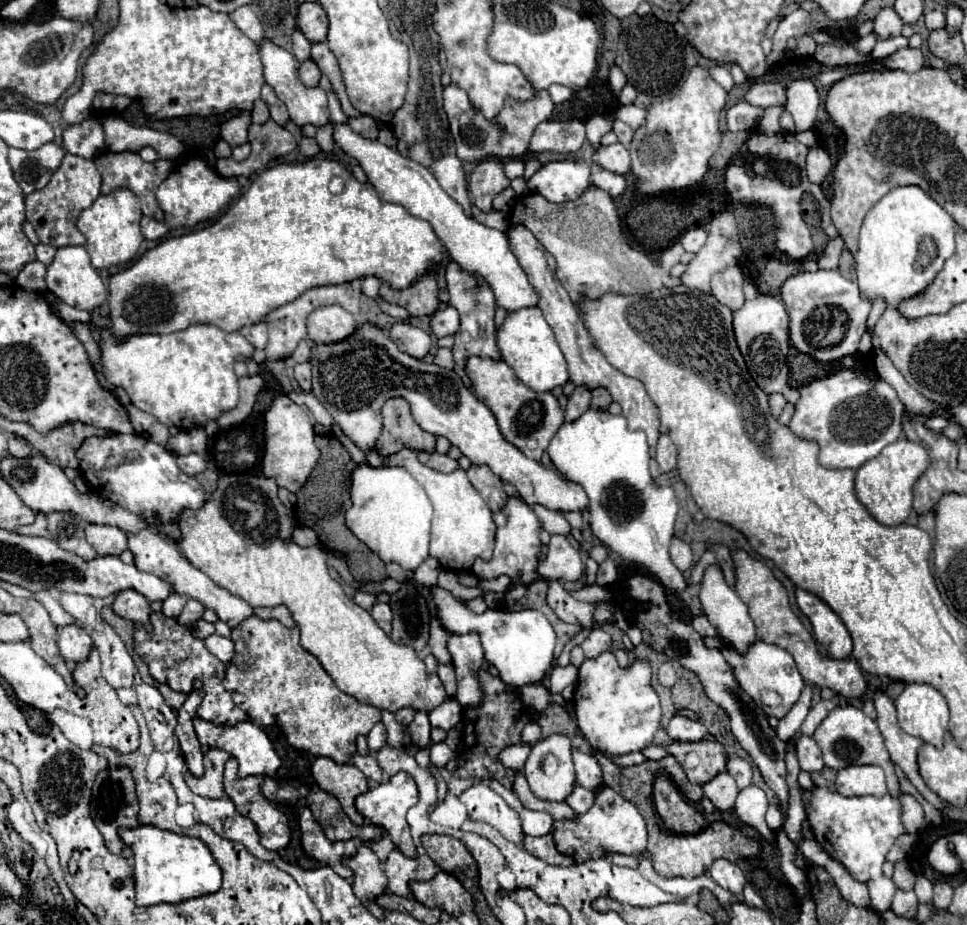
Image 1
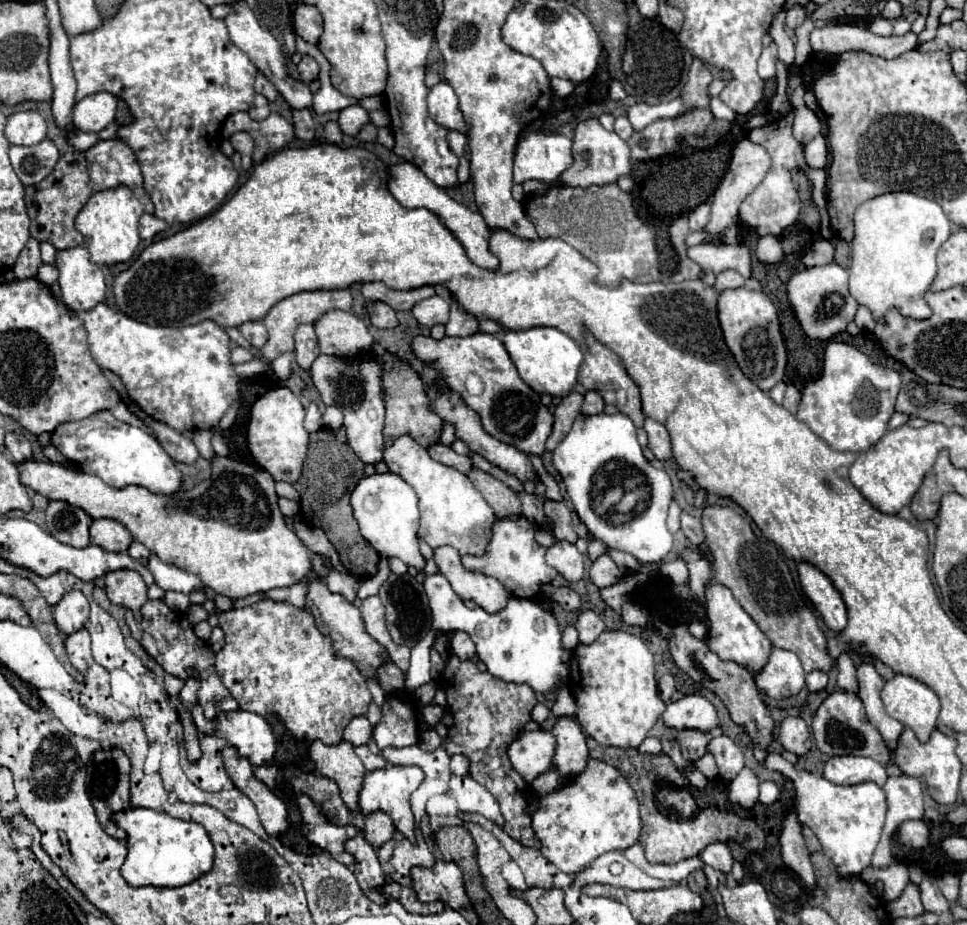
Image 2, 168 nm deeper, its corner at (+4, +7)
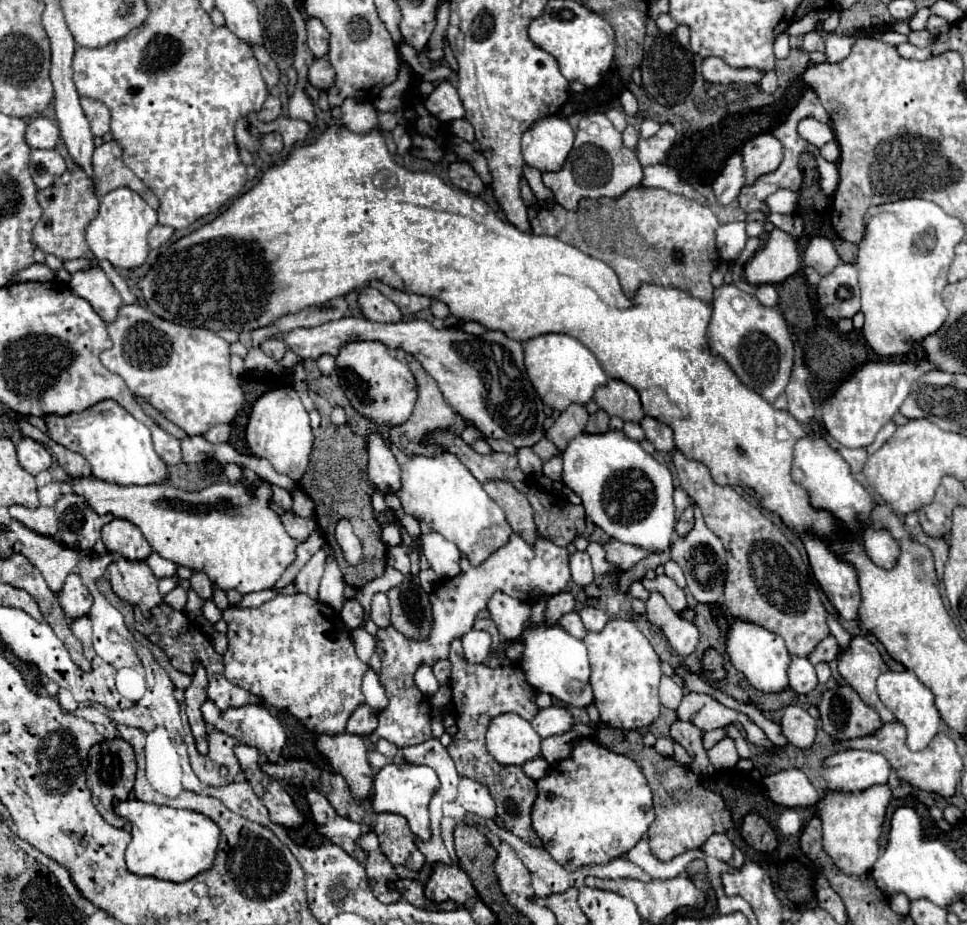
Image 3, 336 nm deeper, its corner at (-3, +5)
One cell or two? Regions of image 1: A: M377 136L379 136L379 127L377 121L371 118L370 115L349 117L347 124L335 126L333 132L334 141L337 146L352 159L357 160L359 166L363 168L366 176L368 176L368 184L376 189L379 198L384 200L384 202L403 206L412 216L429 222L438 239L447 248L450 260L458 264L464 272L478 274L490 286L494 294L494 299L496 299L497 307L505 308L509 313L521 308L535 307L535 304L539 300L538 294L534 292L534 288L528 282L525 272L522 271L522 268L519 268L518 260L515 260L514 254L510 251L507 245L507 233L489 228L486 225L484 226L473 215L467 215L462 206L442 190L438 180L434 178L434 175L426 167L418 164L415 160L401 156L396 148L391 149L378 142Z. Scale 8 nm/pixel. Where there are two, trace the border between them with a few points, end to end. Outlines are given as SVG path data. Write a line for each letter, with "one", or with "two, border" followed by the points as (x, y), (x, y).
A: two, border (346, 125), (357, 133), (376, 140)

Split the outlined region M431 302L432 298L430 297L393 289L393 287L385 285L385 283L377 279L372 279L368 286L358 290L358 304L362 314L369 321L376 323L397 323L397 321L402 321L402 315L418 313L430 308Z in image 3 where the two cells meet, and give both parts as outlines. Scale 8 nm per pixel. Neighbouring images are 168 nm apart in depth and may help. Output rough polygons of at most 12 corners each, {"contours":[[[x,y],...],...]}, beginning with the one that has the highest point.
{"contours":[[[372,279],[368,286],[397,305],[402,315],[431,306],[432,298],[393,289]],[[371,286],[358,290],[362,314],[376,323],[402,321],[397,305]]]}

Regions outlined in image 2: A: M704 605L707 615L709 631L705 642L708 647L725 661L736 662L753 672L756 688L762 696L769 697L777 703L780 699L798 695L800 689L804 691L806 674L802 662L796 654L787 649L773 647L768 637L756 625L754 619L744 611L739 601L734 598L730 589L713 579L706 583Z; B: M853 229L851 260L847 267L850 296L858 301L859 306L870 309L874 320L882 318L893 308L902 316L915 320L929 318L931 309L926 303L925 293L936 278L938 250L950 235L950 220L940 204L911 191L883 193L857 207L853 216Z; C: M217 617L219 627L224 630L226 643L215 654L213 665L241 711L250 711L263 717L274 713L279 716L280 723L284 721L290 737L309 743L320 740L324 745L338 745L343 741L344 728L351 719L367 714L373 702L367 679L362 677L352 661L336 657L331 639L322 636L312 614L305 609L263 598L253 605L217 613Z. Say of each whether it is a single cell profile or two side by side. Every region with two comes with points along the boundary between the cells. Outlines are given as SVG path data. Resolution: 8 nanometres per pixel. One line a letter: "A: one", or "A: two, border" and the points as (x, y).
A: two, border (773, 647), (765, 663), (753, 672)
B: one
C: one

